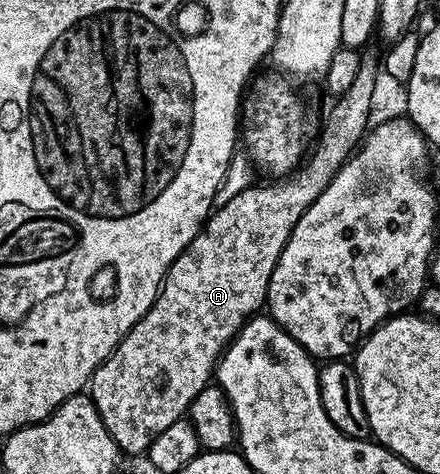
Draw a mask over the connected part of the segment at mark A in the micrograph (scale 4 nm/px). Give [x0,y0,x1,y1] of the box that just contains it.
[87,51,379,455]

